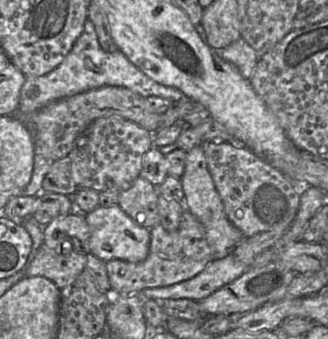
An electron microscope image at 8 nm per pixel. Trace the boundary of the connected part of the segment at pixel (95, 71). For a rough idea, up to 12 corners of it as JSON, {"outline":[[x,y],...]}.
{"outline":[[87,19],[55,69],[26,76],[19,113],[103,86],[145,98],[185,97],[104,51]]}

